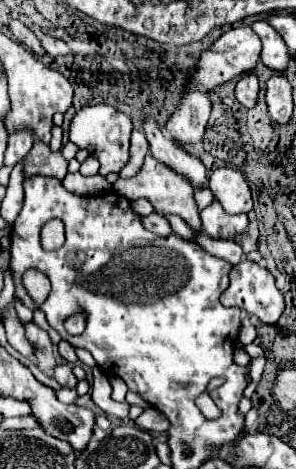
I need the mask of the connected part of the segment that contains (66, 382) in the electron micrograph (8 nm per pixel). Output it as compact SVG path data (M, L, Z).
M65 363L65 365L57 365L53 377L55 377L55 379L59 381L59 385L63 385L63 387L71 387L71 389L75 389L75 385L77 385L77 377L73 375L69 363Z

